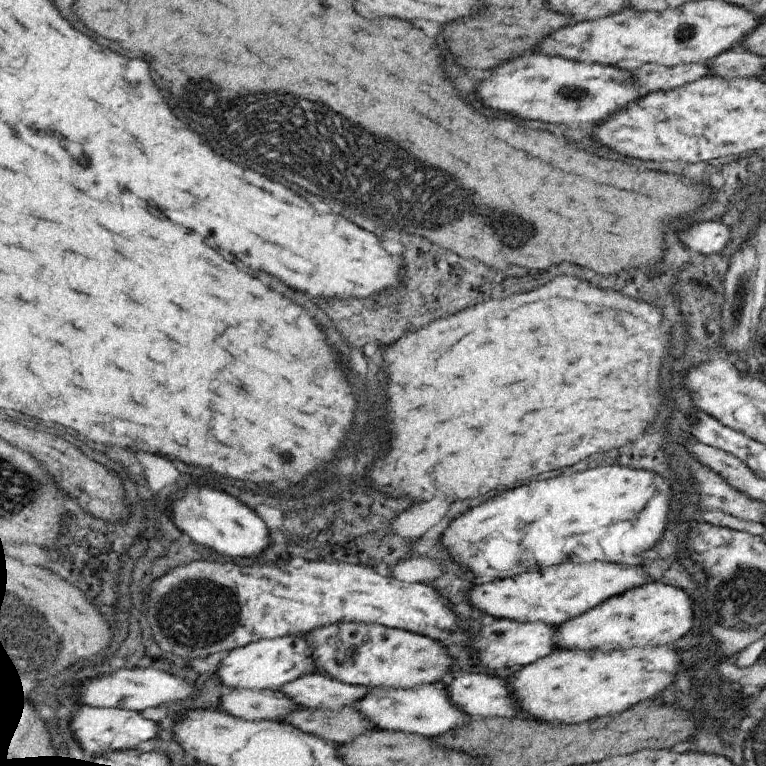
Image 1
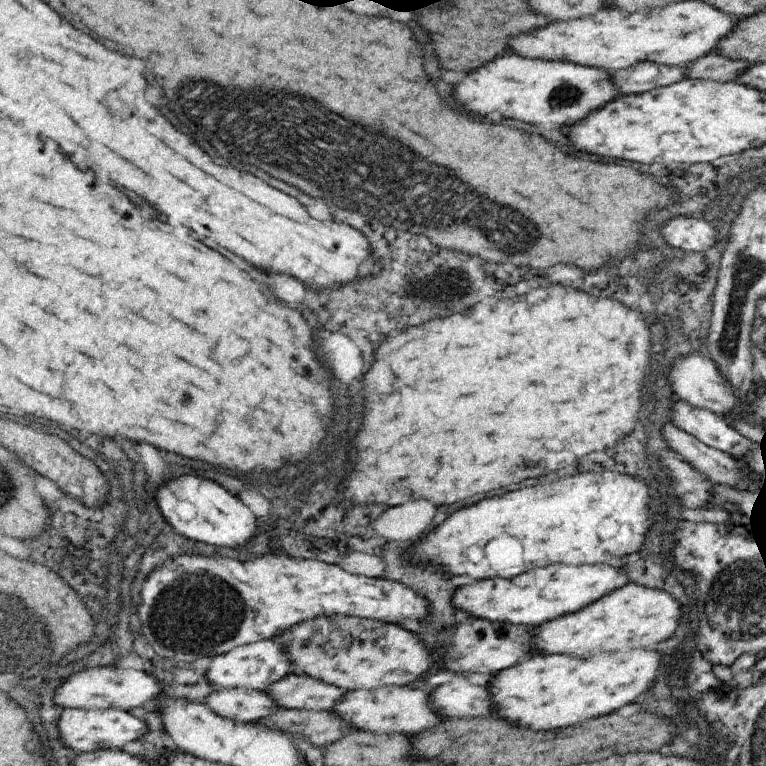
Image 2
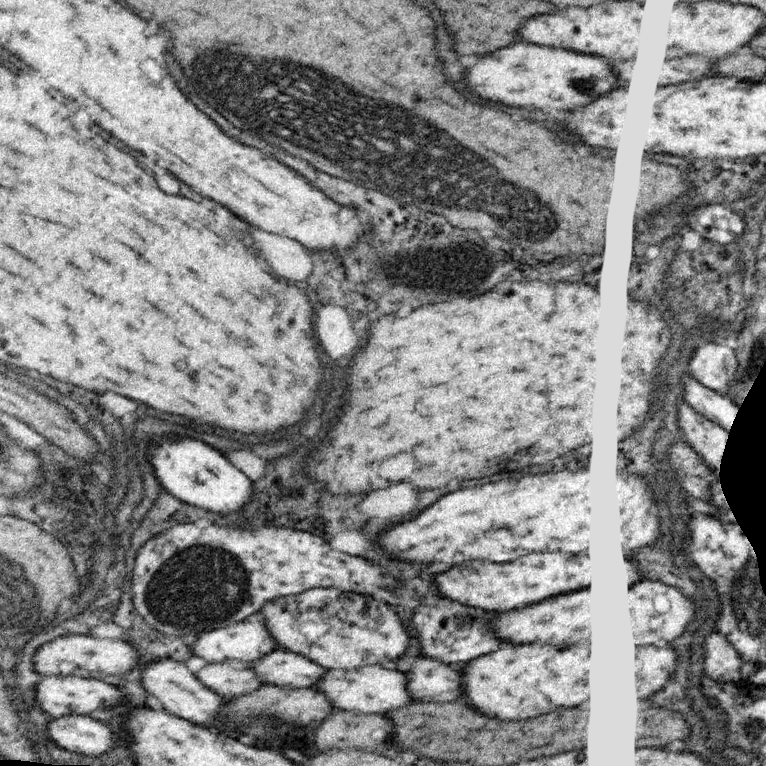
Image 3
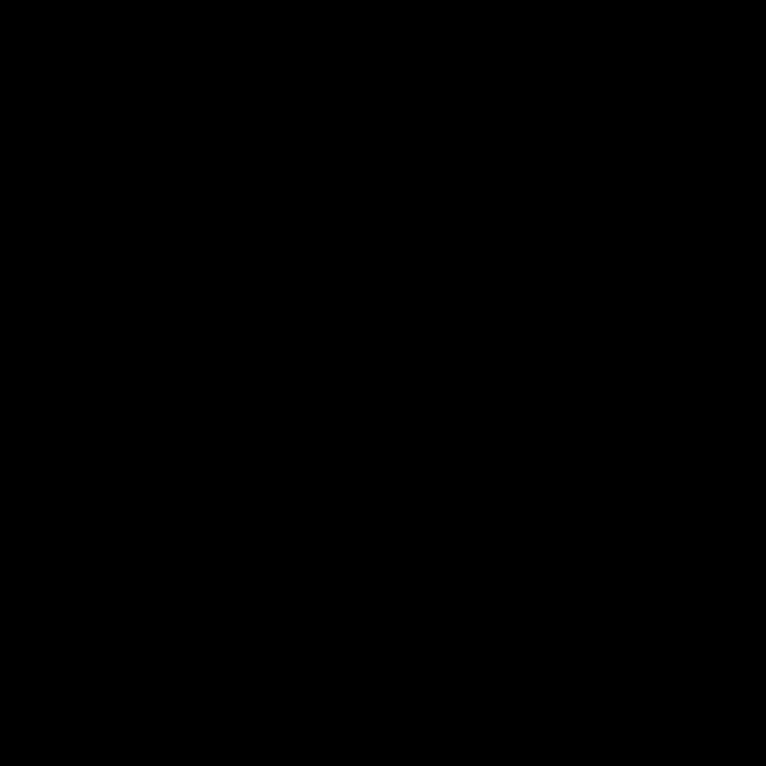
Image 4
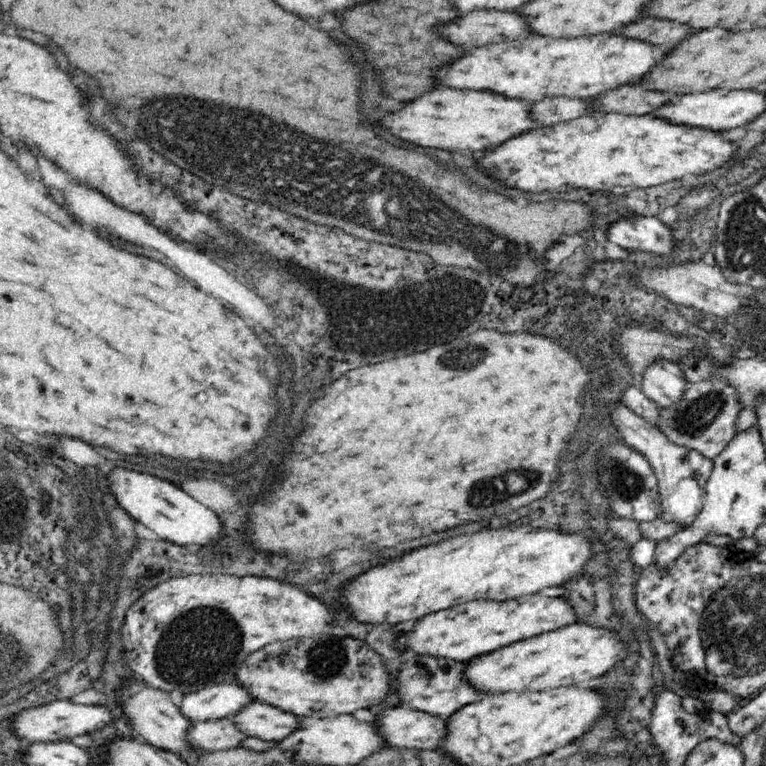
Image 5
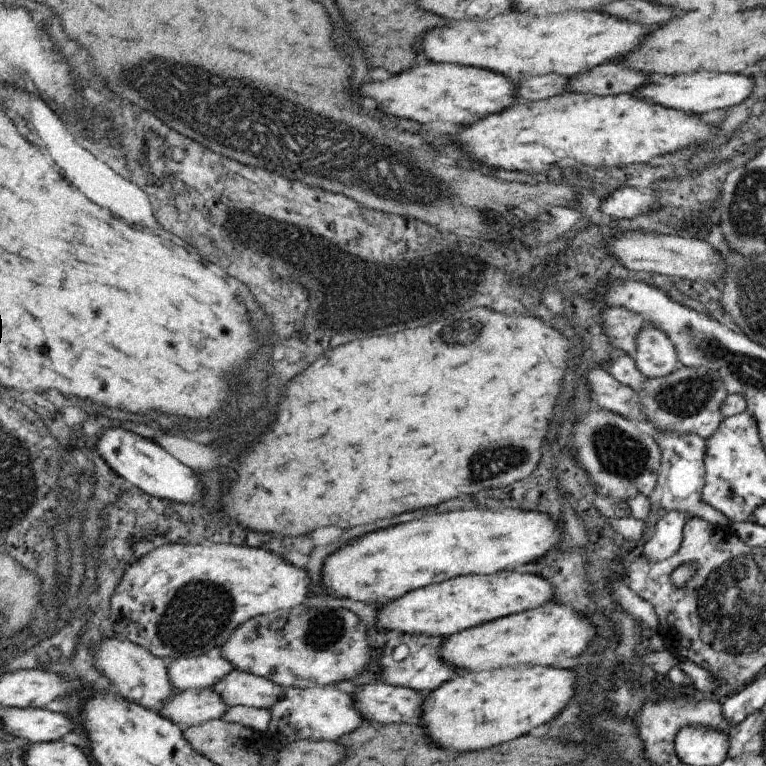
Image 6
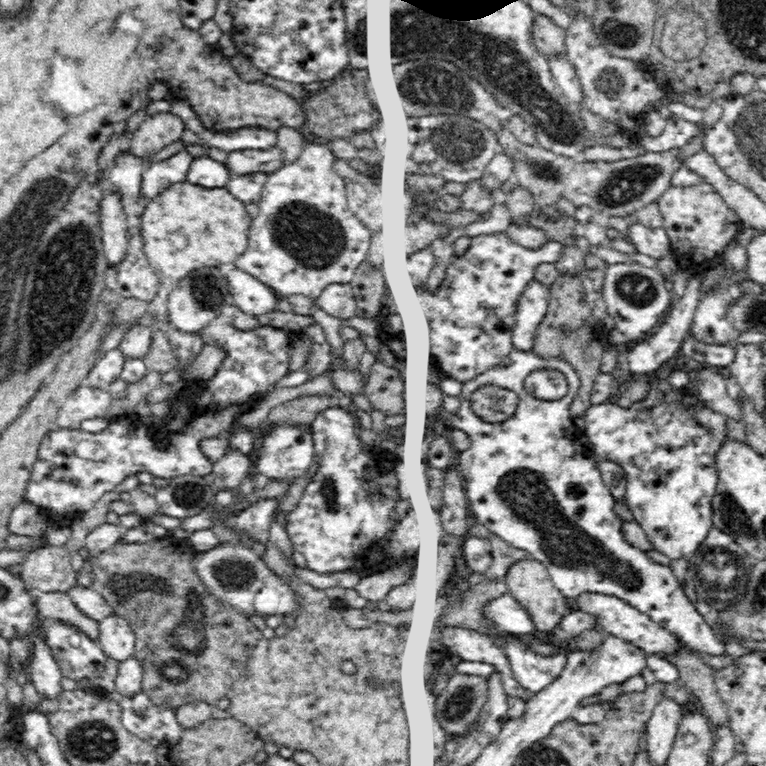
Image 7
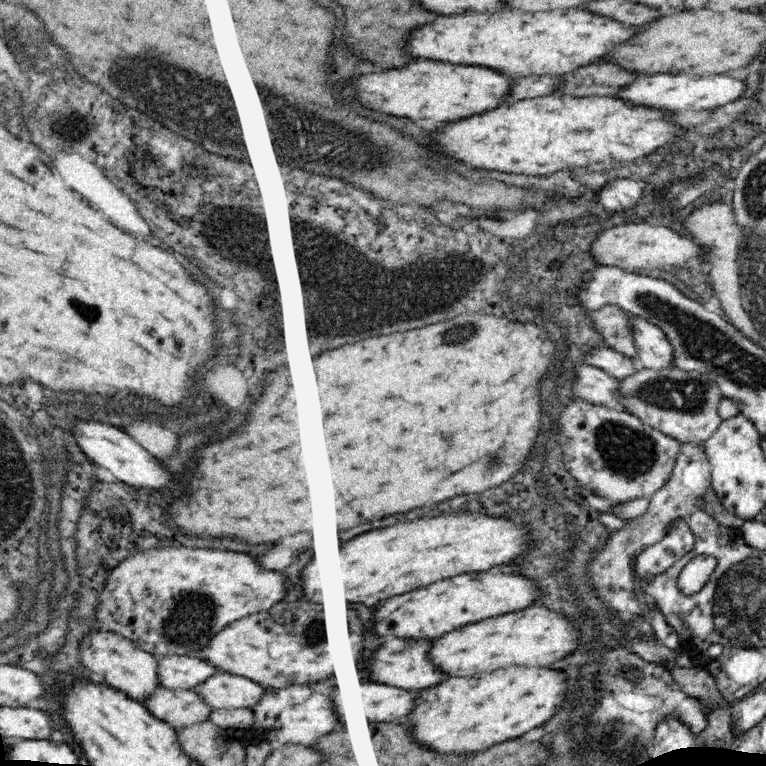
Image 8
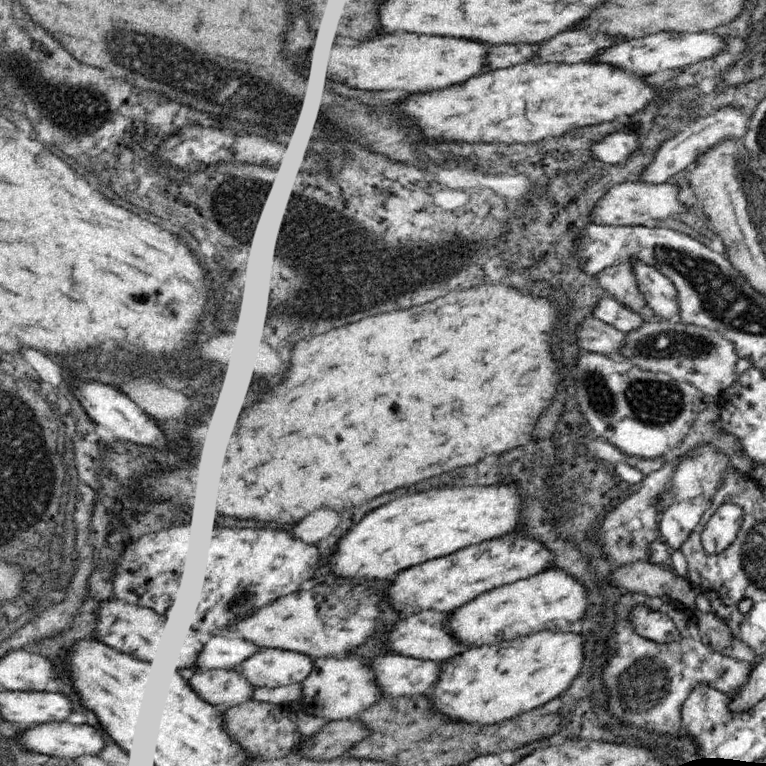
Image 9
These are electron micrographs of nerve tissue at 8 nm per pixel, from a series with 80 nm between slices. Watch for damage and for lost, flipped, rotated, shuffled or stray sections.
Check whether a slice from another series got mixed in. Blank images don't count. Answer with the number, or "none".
7

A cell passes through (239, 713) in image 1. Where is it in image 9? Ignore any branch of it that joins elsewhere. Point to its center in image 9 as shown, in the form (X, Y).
(225, 689)

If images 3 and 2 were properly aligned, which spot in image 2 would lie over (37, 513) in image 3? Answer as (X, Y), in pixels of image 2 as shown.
(32, 547)

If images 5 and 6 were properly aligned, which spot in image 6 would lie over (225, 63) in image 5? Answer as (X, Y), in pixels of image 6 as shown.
(231, 33)

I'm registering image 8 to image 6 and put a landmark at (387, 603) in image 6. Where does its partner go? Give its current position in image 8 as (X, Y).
(394, 602)

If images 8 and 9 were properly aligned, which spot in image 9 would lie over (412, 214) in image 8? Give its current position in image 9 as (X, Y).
(421, 185)

